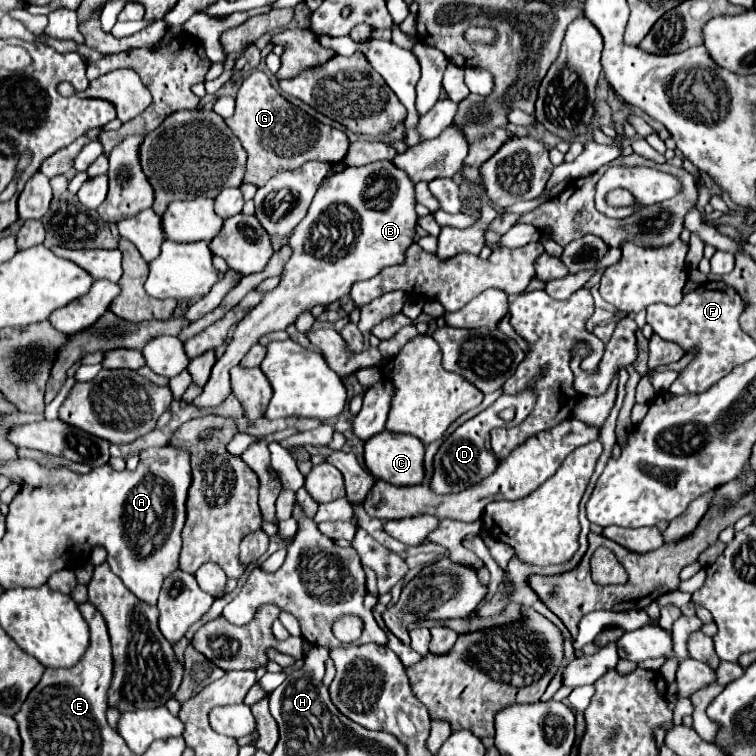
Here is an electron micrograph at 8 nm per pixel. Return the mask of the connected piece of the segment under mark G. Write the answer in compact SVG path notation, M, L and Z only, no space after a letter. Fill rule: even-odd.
M254 70L244 78L236 94L234 114L224 122L234 132L234 136L240 138L242 146L248 152L246 174L242 182L254 184L258 188L264 186L272 174L282 170L296 170L308 160L320 160L328 164L342 162L350 146L348 136L342 130L318 122L282 98L278 90L272 88L268 76L260 70Z

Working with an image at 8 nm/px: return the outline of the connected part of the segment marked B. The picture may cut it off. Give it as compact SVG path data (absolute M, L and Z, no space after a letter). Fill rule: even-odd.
M388 160L372 162L372 164L366 164L366 166L358 166L358 168L346 168L344 172L338 172L338 174L330 176L328 180L324 180L322 186L320 186L320 190L314 196L314 202L312 202L306 218L290 234L288 244L292 246L294 254L292 254L292 258L284 266L284 278L282 278L282 282L278 284L278 288L274 288L272 292L268 292L262 298L262 302L244 316L242 322L238 322L238 326L234 330L232 342L226 346L226 352L222 354L222 358L214 364L212 374L210 374L210 380L206 382L202 394L192 404L196 408L216 408L216 406L220 406L228 398L228 394L230 394L230 376L228 376L230 368L236 366L236 364L240 364L240 360L244 358L244 354L264 334L274 332L274 330L284 330L286 326L294 324L294 320L296 320L298 314L302 314L304 310L308 310L308 308L312 308L316 304L332 304L332 302L348 296L348 292L350 292L350 288L352 288L352 284L356 280L368 280L368 278L376 276L386 266L404 264L404 250L414 244L414 232L416 232L416 220L418 220L418 214L416 214L414 206L416 206L416 200L414 200L414 184L410 182L408 176L404 176L404 172L400 172ZM374 178L384 180L384 190L378 196L370 194L370 186L374 184ZM336 204L348 206L358 216L360 234L356 236L356 242L354 242L352 248L348 248L348 252L346 250L342 252L342 248L338 248L334 244L334 240L330 238L330 230L328 230L330 216L328 216L328 210L330 210L330 206L336 206Z

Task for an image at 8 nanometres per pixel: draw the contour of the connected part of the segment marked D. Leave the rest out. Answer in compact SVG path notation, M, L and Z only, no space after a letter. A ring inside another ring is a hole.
M528 390L528 392L518 392L516 396L502 394L492 406L488 406L478 416L474 416L468 422L464 422L462 426L458 426L442 442L442 446L438 448L438 452L434 456L434 472L430 478L432 492L456 494L456 492L462 492L464 488L470 488L472 484L484 480L486 476L490 476L498 466L498 460L490 448L490 430L498 428L498 426L506 426L506 422L500 418L500 412L504 408L516 408L516 418L512 424L520 424L520 420L524 420L528 416L528 412L532 412L532 404L536 404L536 392Z

